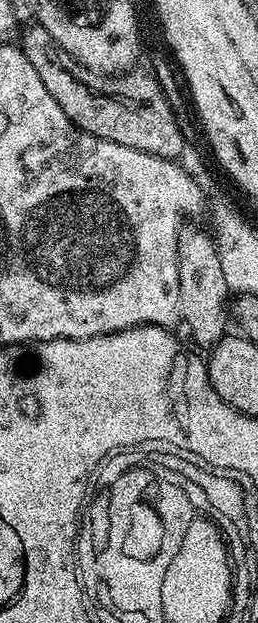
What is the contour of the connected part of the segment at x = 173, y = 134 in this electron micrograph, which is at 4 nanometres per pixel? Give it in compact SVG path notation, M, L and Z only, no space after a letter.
M31 24L22 32L24 32L23 42L21 41L23 54L29 60L29 64L33 64L37 76L41 76L41 84L45 84L49 96L53 96L53 100L57 100L57 104L61 104L61 112L65 112L65 116L69 116L69 120L74 126L80 126L82 130L101 140L109 140L113 144L125 144L125 148L140 150L158 158L175 160L180 157L178 154L185 150L185 143L181 130L177 126L177 120L174 119L171 111L169 100L164 96L156 77L147 72L146 74L127 72L122 76L95 74L79 65L69 52L62 50L53 40L53 36L49 36L49 32L45 32L43 26Z

